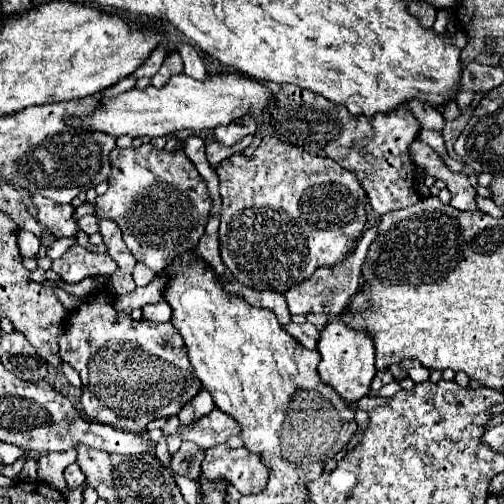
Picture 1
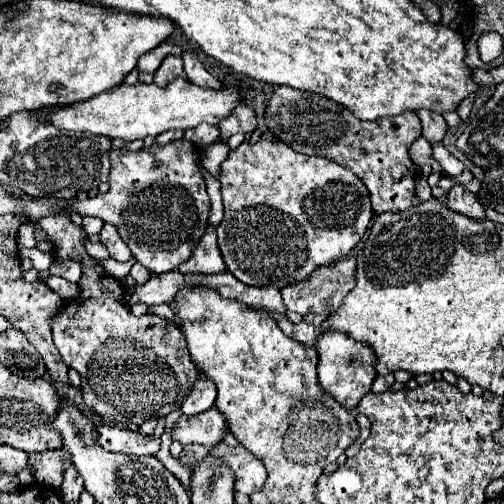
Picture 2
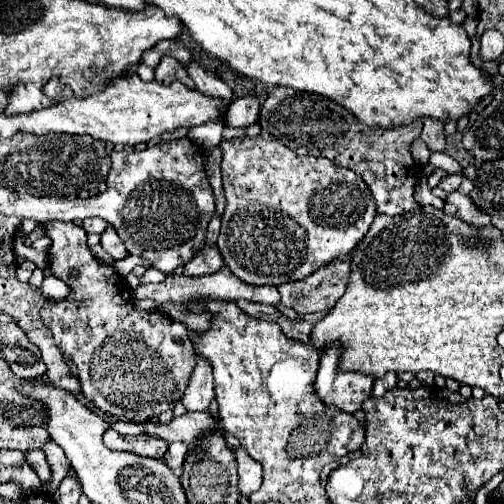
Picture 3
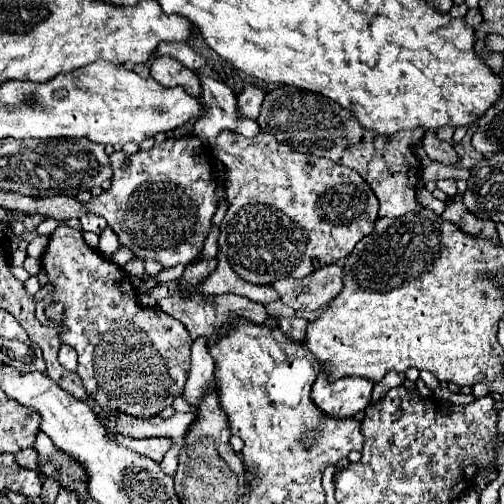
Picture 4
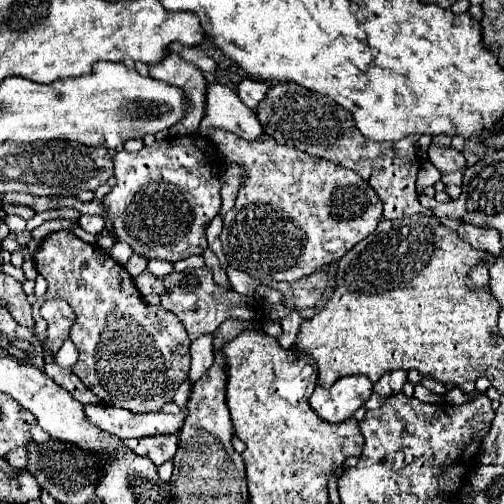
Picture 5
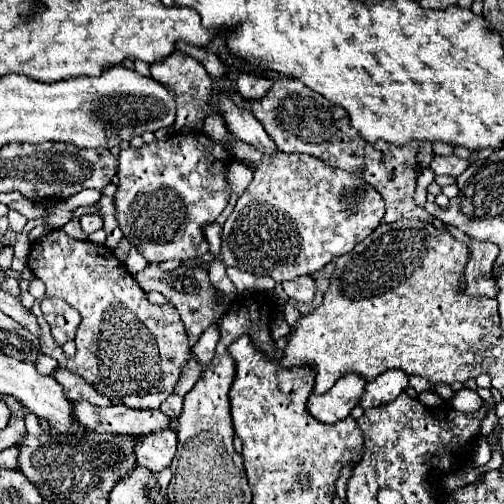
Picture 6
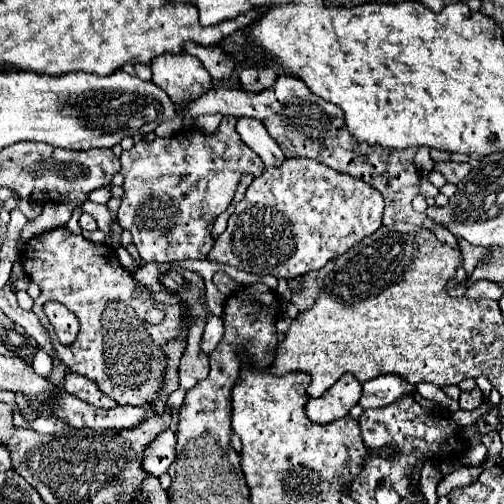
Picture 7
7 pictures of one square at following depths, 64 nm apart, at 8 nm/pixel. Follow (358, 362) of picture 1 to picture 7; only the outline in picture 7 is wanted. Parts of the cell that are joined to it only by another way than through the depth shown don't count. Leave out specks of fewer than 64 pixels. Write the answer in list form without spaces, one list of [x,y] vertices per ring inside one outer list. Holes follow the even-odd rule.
[[[346,373],[328,392],[324,392],[324,396],[308,398],[306,414],[310,416],[312,422],[328,424],[346,416],[350,408],[358,404],[360,396],[362,396],[360,382],[356,382],[352,374]]]

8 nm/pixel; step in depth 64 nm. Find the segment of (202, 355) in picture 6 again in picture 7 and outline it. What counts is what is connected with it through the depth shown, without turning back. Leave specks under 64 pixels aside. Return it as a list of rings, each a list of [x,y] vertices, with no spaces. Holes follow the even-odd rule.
[[[212,312],[208,314],[208,320],[206,320],[206,328],[204,328],[204,338],[202,338],[202,350],[206,354],[210,354],[218,342],[222,340],[224,336],[224,320],[220,316],[214,316]]]

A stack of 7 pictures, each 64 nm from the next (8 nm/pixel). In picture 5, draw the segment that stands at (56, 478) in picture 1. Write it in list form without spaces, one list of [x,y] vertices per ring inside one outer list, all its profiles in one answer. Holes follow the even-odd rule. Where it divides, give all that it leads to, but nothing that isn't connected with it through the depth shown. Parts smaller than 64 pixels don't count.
[[[14,448],[4,456],[12,466],[16,468],[24,468],[26,466],[26,450],[24,448]]]

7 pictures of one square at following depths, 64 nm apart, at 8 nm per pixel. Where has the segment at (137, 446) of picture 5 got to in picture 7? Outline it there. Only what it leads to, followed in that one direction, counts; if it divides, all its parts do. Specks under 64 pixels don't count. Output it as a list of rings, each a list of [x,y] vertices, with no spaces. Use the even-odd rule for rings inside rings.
[[[166,430],[146,448],[144,468],[148,468],[148,472],[154,476],[162,476],[168,472],[174,460],[176,460],[176,434],[172,430]]]

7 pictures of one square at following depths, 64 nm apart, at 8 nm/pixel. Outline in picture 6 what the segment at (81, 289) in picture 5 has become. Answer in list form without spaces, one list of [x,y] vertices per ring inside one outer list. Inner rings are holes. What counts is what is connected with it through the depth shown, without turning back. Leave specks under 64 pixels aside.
[[[62,228],[50,230],[48,234],[44,234],[32,242],[30,254],[28,254],[28,268],[32,270],[32,274],[38,280],[44,282],[46,296],[62,298],[74,310],[78,310],[82,316],[78,334],[74,338],[76,354],[74,354],[74,358],[66,360],[62,348],[54,342],[52,334],[48,334],[48,324],[40,312],[40,300],[36,300],[32,306],[32,312],[38,318],[38,324],[42,328],[42,338],[40,338],[42,352],[56,358],[58,364],[68,368],[70,372],[82,376],[100,394],[110,398],[112,404],[124,404],[128,408],[160,408],[160,404],[174,392],[180,370],[182,370],[182,366],[186,366],[186,362],[190,358],[188,338],[186,338],[184,324],[182,324],[176,308],[172,308],[170,304],[166,304],[166,306],[150,304],[144,290],[140,288],[140,284],[136,284],[132,274],[114,256],[114,252],[110,248],[92,244],[88,240],[74,240]]]

